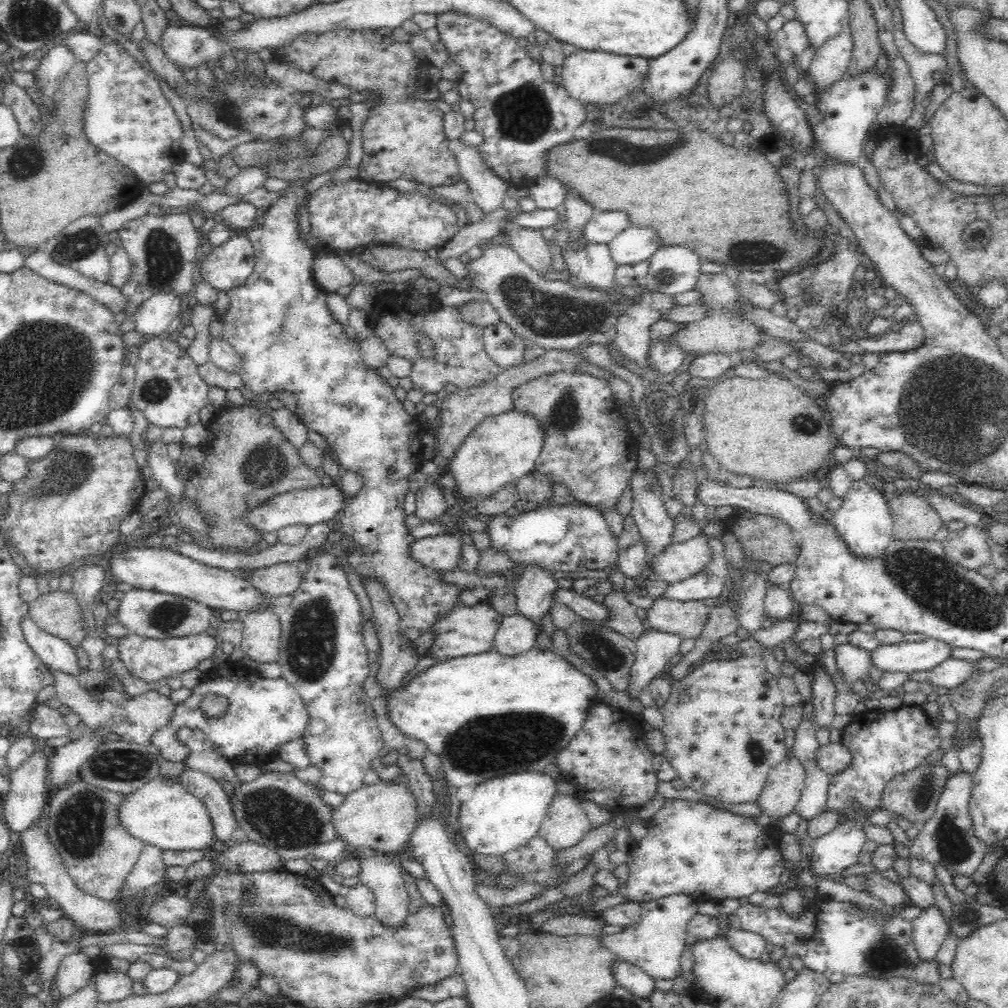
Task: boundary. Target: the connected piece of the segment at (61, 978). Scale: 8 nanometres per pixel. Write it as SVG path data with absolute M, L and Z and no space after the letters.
M74 952L64 956L58 966L58 973L55 977L58 992L61 998L66 998L86 986L87 980L93 976L96 968L95 959L87 956L84 952Z

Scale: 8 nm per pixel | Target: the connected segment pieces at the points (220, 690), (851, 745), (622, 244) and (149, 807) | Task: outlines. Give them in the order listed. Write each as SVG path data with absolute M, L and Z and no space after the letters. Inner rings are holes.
M233 668L227 669L225 673L226 675L223 677L210 678L204 682L200 682L192 688L192 694L187 699L176 705L176 710L174 710L174 716L172 716L170 724L152 737L153 750L155 752L170 761L182 761L186 759L186 756L190 754L190 746L180 740L178 732L180 728L192 728L206 734L208 740L212 742L211 747L218 754L228 759L236 758L236 760L240 760L240 762L246 764L257 764L273 757L275 748L278 748L280 744L304 737L311 722L310 715L308 715L308 709L306 709L302 697L288 684L287 680L283 678L262 678L258 674L248 674L244 678L239 678L236 676L236 671L233 671ZM210 694L214 694L218 698L223 698L227 702L226 710L215 717L206 716L206 713L200 709L202 698Z
M903 704L898 708L866 708L854 712L841 738L852 753L852 766L829 775L826 808L848 813L848 808L858 802L862 808L878 809L887 784L897 774L916 768L930 752L939 748L940 736L932 722L919 705Z
M631 224L609 243L611 258L618 265L632 265L654 257L661 248L660 235L652 227Z
M162 774L126 795L126 802L120 806L120 821L137 839L162 850L202 850L216 838L214 823L204 801L188 792L176 778Z

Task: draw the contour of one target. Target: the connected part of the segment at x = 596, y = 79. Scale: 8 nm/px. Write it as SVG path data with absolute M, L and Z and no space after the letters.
M576 50L563 62L560 84L580 104L614 104L620 96L627 96L644 80L649 59L626 56L600 50Z

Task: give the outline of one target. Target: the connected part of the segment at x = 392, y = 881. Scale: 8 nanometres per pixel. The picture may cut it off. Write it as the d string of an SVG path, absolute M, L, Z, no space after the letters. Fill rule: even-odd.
M380 852L364 853L360 858L358 878L360 883L364 882L374 892L376 897L374 917L380 922L380 925L384 929L390 929L390 931L402 929L413 910L410 906L410 898L408 898L408 890L406 889L408 875L401 864L393 862Z

